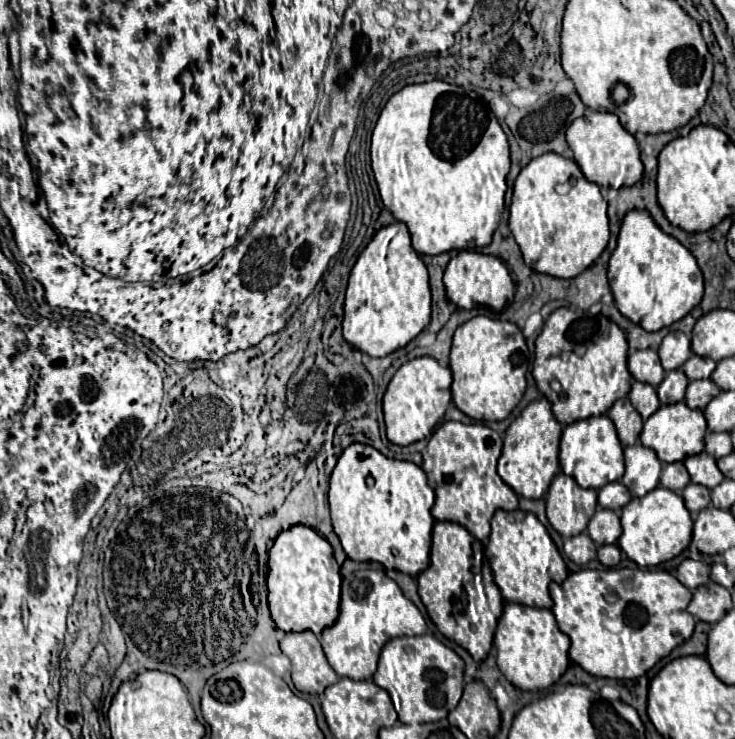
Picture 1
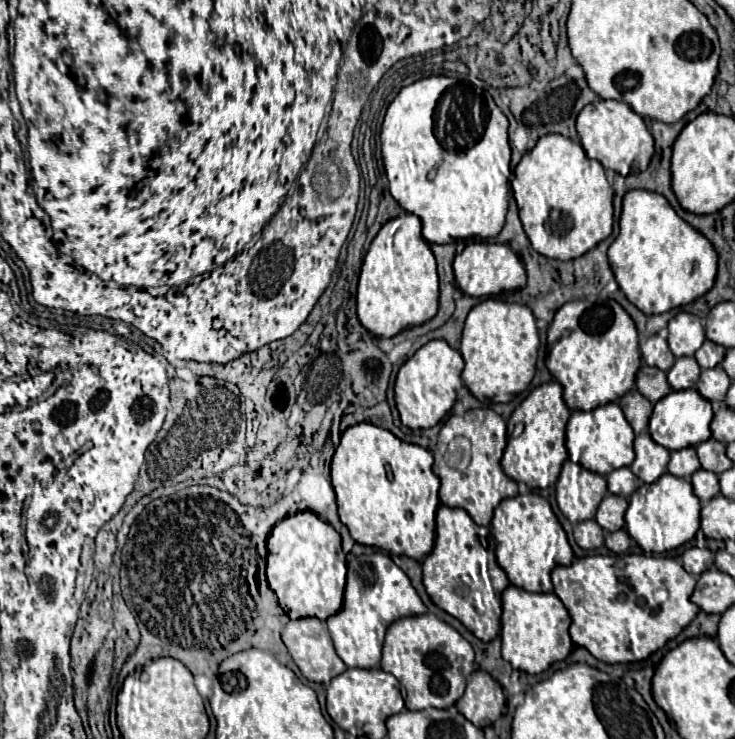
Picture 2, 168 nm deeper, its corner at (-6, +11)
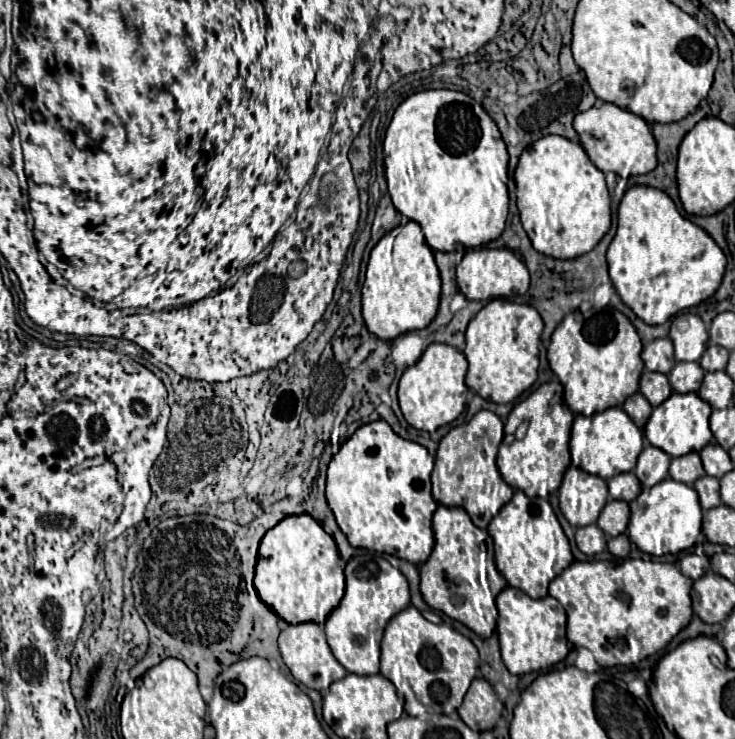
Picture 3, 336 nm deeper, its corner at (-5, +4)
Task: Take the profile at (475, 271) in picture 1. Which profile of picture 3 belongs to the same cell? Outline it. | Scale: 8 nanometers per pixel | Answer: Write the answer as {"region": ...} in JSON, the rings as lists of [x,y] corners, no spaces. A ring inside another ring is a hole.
{"region":[[[471,249],[465,253],[463,261],[457,265],[457,285],[467,299],[489,301],[511,297],[513,293],[527,293],[529,289],[529,271],[523,261],[511,249]]]}

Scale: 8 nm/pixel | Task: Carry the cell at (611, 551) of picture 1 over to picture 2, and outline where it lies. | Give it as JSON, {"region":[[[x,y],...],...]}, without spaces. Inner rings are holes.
{"region":[[[618,530],[612,534],[606,534],[606,546],[610,548],[614,554],[622,554],[630,548],[630,536],[626,530]]]}

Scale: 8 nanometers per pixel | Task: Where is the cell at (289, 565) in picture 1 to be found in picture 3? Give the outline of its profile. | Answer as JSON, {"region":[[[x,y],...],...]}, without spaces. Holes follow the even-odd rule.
{"region":[[[289,515],[281,523],[277,523],[273,529],[269,529],[265,537],[261,539],[253,583],[261,601],[269,605],[287,623],[297,625],[297,623],[313,621],[323,625],[345,593],[343,569],[345,569],[345,561],[341,559],[333,537],[325,533],[325,529],[311,515]]]}

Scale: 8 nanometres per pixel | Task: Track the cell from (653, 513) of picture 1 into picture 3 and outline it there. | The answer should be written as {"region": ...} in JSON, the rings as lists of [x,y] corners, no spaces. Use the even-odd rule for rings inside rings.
{"region":[[[671,477],[657,483],[657,487],[645,489],[637,499],[629,503],[631,521],[627,527],[629,539],[649,555],[679,553],[695,545],[701,533],[701,505],[697,491],[685,483],[673,481]]]}

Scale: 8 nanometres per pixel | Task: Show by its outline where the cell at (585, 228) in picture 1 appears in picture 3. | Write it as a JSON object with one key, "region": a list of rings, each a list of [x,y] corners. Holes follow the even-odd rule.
{"region":[[[545,135],[529,145],[515,169],[521,223],[537,251],[555,259],[589,253],[611,227],[605,175],[591,163],[585,149],[561,135]]]}

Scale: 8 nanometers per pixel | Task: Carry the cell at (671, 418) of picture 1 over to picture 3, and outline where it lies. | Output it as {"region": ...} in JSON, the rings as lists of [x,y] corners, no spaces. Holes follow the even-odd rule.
{"region":[[[673,393],[665,403],[653,409],[645,425],[645,437],[651,445],[663,449],[671,457],[685,455],[689,451],[701,451],[713,439],[709,429],[709,415],[709,403],[705,403],[697,393]]]}

